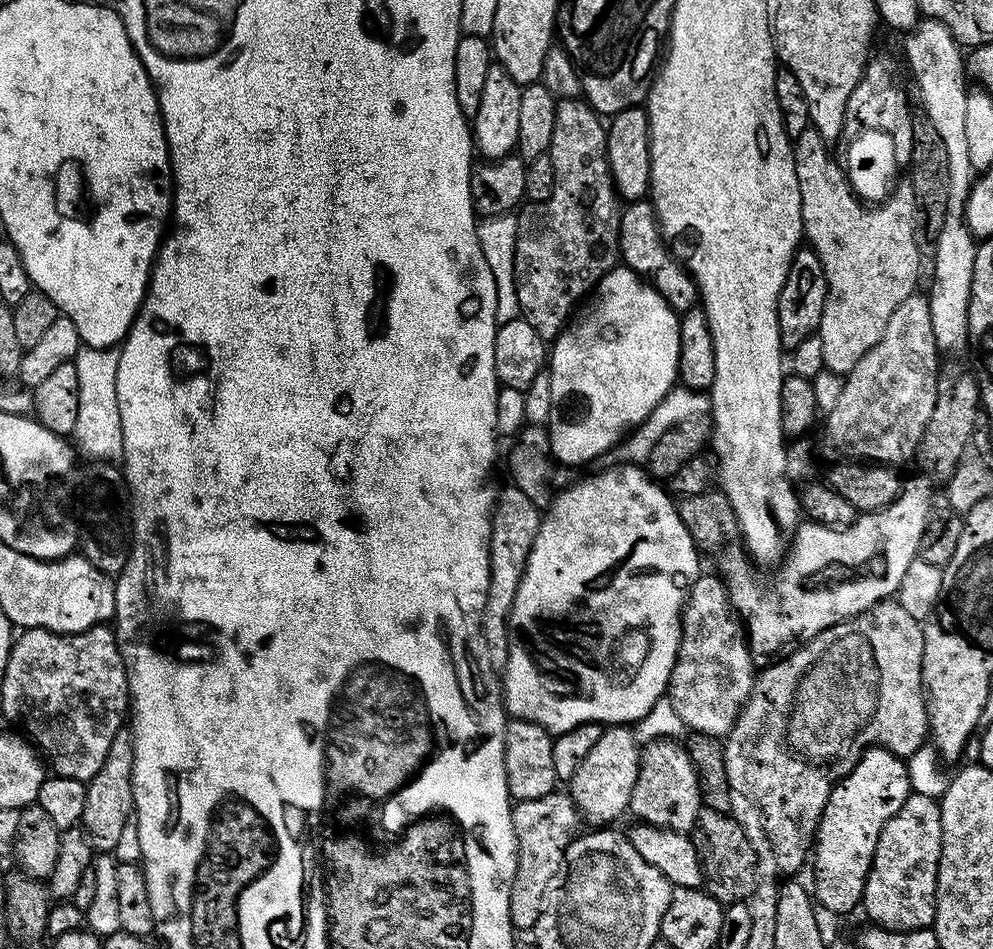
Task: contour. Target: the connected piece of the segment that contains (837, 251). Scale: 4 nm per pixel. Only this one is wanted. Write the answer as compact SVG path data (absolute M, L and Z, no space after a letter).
M814 127L802 130L794 137L792 153L794 170L798 170L798 190L802 194L804 236L813 252L820 255L822 270L826 274L828 293L822 310L818 335L822 338L822 358L829 372L847 374L855 363L878 342L886 329L890 314L906 298L917 291L916 279L920 276L922 257L914 242L914 190L911 183L897 183L894 191L879 206L869 206L861 201L848 184L845 169L828 153L829 145Z

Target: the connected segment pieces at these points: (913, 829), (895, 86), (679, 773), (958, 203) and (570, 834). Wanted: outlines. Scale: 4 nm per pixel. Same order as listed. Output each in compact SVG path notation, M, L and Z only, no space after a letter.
M913 792L902 802L902 810L882 826L878 846L874 850L872 865L864 883L862 912L869 916L871 923L886 930L918 930L931 928L936 923L936 870L942 850L942 814L935 796Z
M886 57L869 59L862 78L856 83L848 99L846 120L849 125L860 124L858 126L884 131L893 139L897 167L911 165L916 128L912 124L912 112L908 109L908 96L900 89L900 84L892 73L892 64Z
M679 739L655 740L643 745L638 782L634 782L630 805L631 815L636 815L637 821L653 824L656 828L669 828L672 832L688 834L696 827L701 807L700 783L687 747Z
M921 19L911 32L903 37L904 56L908 59L908 68L912 71L912 80L920 91L920 104L924 107L927 123L931 124L933 132L942 138L942 146L946 146L946 166L948 167L948 209L942 222L942 230L938 234L936 255L932 264L932 293L927 293L930 320L933 323L934 338L941 353L956 352L968 342L968 307L970 306L970 286L974 274L974 258L976 257L977 241L964 221L964 206L974 183L974 169L970 162L970 149L966 143L966 98L970 91L969 85L964 85L966 77L966 56L962 46L950 34L950 30L937 20Z
M554 790L533 800L518 800L512 806L512 825L516 839L516 876L512 880L508 906L512 927L516 930L535 929L538 914L546 907L546 897L550 892L548 883L561 875L564 852L581 831L582 813L576 809L571 795L567 791L560 791Z

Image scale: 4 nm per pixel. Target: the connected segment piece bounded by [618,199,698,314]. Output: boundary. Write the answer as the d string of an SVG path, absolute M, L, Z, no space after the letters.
M647 199L634 200L623 205L618 242L623 267L634 270L643 280L647 280L654 291L666 298L666 302L677 314L697 307L698 293L696 283L692 281L692 274L673 256L671 247L666 243L660 226L656 223L655 209Z

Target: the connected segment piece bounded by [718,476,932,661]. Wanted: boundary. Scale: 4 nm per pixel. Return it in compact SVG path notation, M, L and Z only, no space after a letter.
M916 476L909 485L907 483L903 487L894 503L874 512L857 515L856 521L848 528L831 528L815 522L801 523L782 563L775 569L777 572L772 584L763 584L756 577L756 572L752 569L753 561L743 551L721 551L718 556L718 572L728 590L731 607L738 613L746 629L747 645L753 657L757 661L779 657L789 646L812 640L822 630L841 624L852 616L862 615L867 608L872 608L881 600L895 597L900 590L902 574L906 574L906 566L910 566L910 562L917 559L920 552L920 541L928 529L928 507L931 504L932 488L928 485L927 478Z

